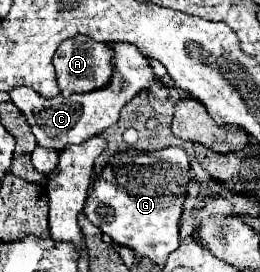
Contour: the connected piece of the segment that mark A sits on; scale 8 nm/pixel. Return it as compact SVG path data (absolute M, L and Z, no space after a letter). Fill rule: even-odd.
M77 35L63 41L61 47L57 47L53 65L63 97L69 97L71 93L87 93L91 89L103 87L107 83L107 77L111 77L111 47L87 35Z

